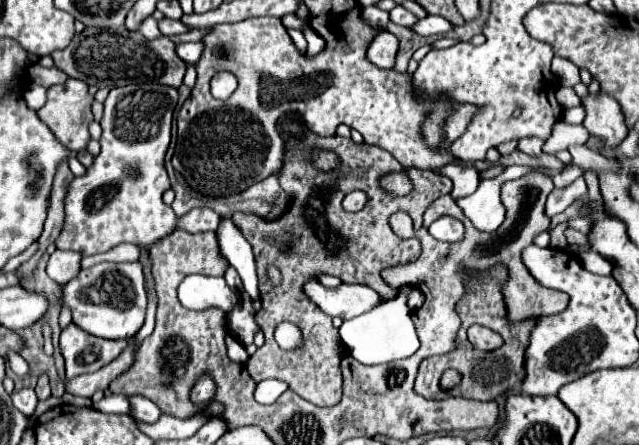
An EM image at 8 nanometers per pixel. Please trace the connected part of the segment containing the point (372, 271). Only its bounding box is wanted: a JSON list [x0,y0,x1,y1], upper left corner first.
[233,133,453,407]

